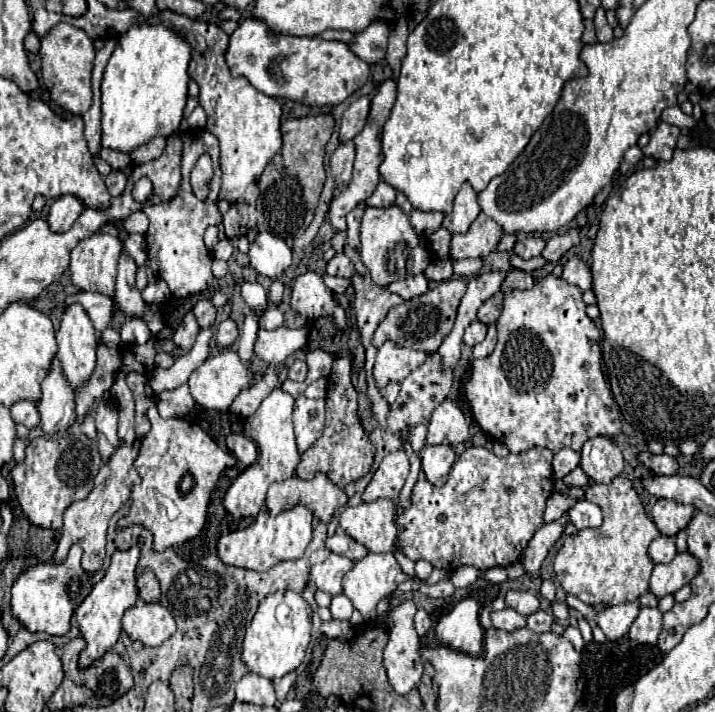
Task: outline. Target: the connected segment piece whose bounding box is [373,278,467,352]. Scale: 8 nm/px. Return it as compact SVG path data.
M459 278L445 280L439 286L425 292L423 296L411 298L399 306L391 308L391 312L387 314L383 324L379 324L379 328L375 330L373 344L379 348L389 338L389 340L395 340L395 344L399 344L399 346L407 346L407 348L415 348L415 350L423 350L423 352L435 352L453 328L459 302L465 294L465 286L467 284Z

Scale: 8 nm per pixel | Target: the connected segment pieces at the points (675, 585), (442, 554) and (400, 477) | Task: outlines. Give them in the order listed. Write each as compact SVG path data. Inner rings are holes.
M689 552L677 554L667 564L655 564L649 580L649 592L655 594L657 598L675 594L679 588L687 586L697 572L699 572L699 564Z
M467 448L455 460L443 486L433 486L425 478L417 480L409 498L411 506L401 514L395 514L395 526L399 528L395 550L403 552L413 562L427 560L433 564L433 568L447 570L449 574L453 574L461 566L475 566L481 572L479 578L483 578L485 572L495 566L507 568L519 562L533 534L545 524L545 502L555 488L551 460L553 452L547 448L531 448L521 454L509 454L507 458L497 458L487 448Z
M405 450L391 452L383 458L379 470L363 492L363 502L373 502L377 498L389 498L397 502L401 488L405 486L405 478L409 474L409 456Z

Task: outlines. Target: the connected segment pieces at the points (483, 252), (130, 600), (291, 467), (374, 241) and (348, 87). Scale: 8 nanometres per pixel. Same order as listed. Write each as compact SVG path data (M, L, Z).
M481 212L467 234L453 234L451 260L485 258L497 248L503 236L505 236L503 228Z
M141 542L133 544L127 550L115 550L113 558L111 558L111 566L105 572L103 580L99 584L93 586L91 594L81 602L81 606L75 610L75 618L79 622L79 630L81 636L85 638L87 646L79 656L79 666L87 668L91 666L95 660L99 660L107 650L111 650L115 646L115 642L121 636L121 618L123 612L137 602L139 598L139 590L137 590L137 580L135 580L135 568L137 568L137 560L139 560L139 550L141 550Z
M273 390L257 408L255 414L251 414L245 424L243 424L243 434L247 438L251 438L257 448L259 448L259 456L257 462L251 464L247 470L243 470L233 484L227 488L225 492L225 508L231 516L241 518L241 516L257 516L259 510L265 504L265 494L267 488L273 482L279 480L287 480L295 474L295 468L299 464L299 450L297 450L297 442L295 442L295 434L293 434L293 420L291 420L291 412L293 412L293 396L285 394L283 390Z
M397 204L387 208L367 208L361 222L361 260L369 268L371 278L379 286L389 286L397 280L405 280L421 274L431 264L431 252L427 242L413 230L409 214Z
M243 20L233 32L227 48L227 64L235 76L245 76L259 92L273 98L289 98L307 106L335 106L347 96L359 90L369 78L369 66L359 60L345 42L329 42L323 38L299 38L299 36L279 36L261 20Z

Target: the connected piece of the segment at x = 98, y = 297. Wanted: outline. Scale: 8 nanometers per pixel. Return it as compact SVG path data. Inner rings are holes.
M79 292L75 296L69 296L65 304L79 302L83 308L87 308L87 316L91 318L97 338L101 338L101 332L109 326L113 310L115 310L115 300L111 296L105 296L101 292Z

